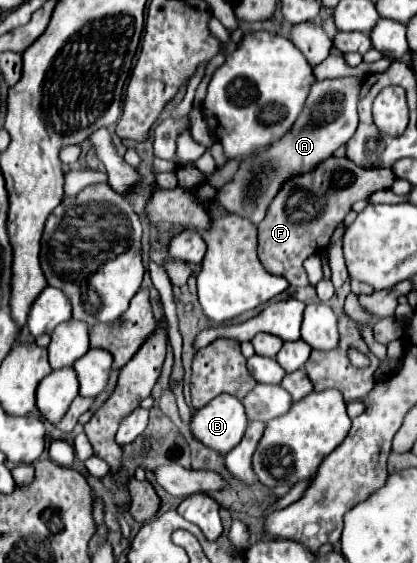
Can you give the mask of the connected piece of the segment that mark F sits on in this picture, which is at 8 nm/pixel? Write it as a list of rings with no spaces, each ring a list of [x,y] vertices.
[[[336,156],[318,164],[314,172],[288,180],[270,204],[266,218],[258,224],[258,258],[262,266],[270,274],[284,276],[292,288],[310,286],[302,262],[328,246],[336,224],[344,220],[354,202],[368,200],[376,190],[390,188],[394,180],[388,168],[360,168],[352,160]]]

